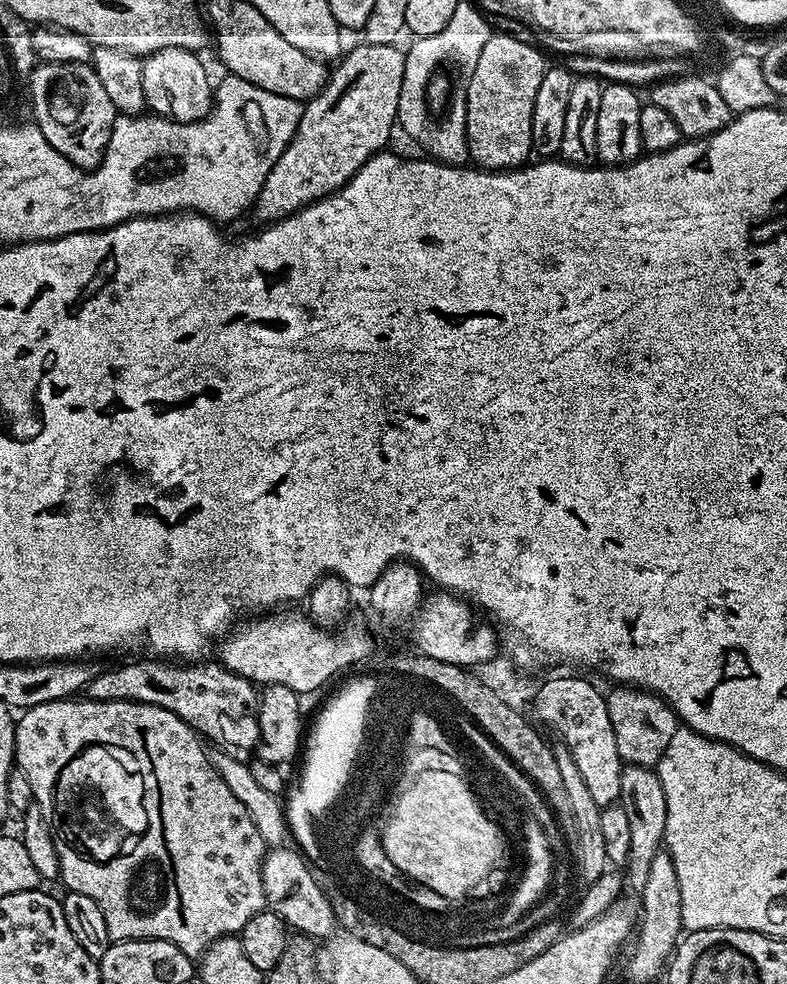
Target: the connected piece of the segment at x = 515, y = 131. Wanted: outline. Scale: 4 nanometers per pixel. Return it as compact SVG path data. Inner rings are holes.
M493 34L482 46L478 62L470 69L468 93L462 96L466 110L466 134L468 135L468 155L475 167L485 170L511 170L529 163L533 155L532 131L530 122L534 118L534 94L542 83L546 61L532 44L519 40L516 36Z

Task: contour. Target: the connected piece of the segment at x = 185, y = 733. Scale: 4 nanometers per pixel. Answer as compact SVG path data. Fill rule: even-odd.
M69 698L39 704L27 709L24 717L16 720L16 759L15 767L21 768L30 778L30 790L33 801L39 806L39 815L47 822L56 841L56 853L59 856L60 878L78 878L82 874L87 883L92 884L93 895L102 898L106 930L113 941L118 940L165 940L176 944L182 954L196 958L208 947L211 940L219 936L239 934L246 922L259 912L265 911L262 866L266 845L254 818L234 798L230 786L222 782L216 773L209 753L204 753L201 737L178 714L162 706L140 704L137 700L89 700L87 698Z

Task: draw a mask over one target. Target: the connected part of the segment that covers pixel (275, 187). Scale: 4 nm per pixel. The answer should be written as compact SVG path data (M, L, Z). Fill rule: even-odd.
M360 42L348 57L345 55L339 61L341 64L337 68L331 69L327 84L317 96L303 105L304 113L298 122L294 138L286 146L282 158L278 158L278 162L270 170L258 194L254 213L256 212L258 219L264 220L260 222L275 222L285 216L291 216L293 212L299 212L315 200L339 192L354 178L354 174L358 174L362 165L389 147L388 139L392 136L392 128L394 132L397 127L398 102L406 70L405 55L405 49L400 49L396 44Z

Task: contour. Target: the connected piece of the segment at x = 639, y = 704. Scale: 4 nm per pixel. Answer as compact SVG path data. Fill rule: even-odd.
M616 686L613 688L616 689L614 689L612 693L609 691L606 699L608 701L608 709L610 710L610 726L614 726L614 734L618 738L618 754L620 755L620 759L624 764L640 764L643 768L652 768L653 766L659 764L662 754L666 750L666 746L670 744L670 738L674 738L674 734L676 733L676 729L678 727L676 713L673 712L672 707L665 704L664 701L661 700L654 692L649 692L635 686Z

